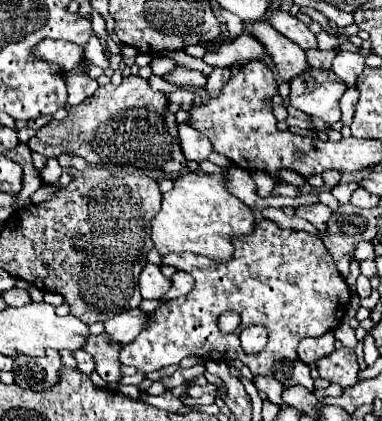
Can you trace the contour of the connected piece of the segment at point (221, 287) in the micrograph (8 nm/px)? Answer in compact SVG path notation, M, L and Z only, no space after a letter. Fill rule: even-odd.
M262 219L256 223L254 231L244 237L232 237L234 255L226 263L214 263L206 257L196 257L192 253L182 255L166 255L162 257L162 265L172 265L178 271L186 271L194 277L194 289L178 299L162 303L158 309L150 313L150 323L138 333L138 337L120 351L120 363L132 365L140 373L158 371L168 365L178 365L184 357L194 355L206 361L234 361L240 359L250 371L258 375L274 375L274 365L282 359L298 359L296 347L304 337L320 337L340 325L350 305L350 289L344 277L338 273L336 263L330 251L324 247L318 235L296 231L296 229L280 229L274 221ZM226 309L240 313L242 323L234 333L220 333L218 331L218 315ZM250 325L262 325L268 331L266 347L256 355L246 355L240 347L240 331Z

